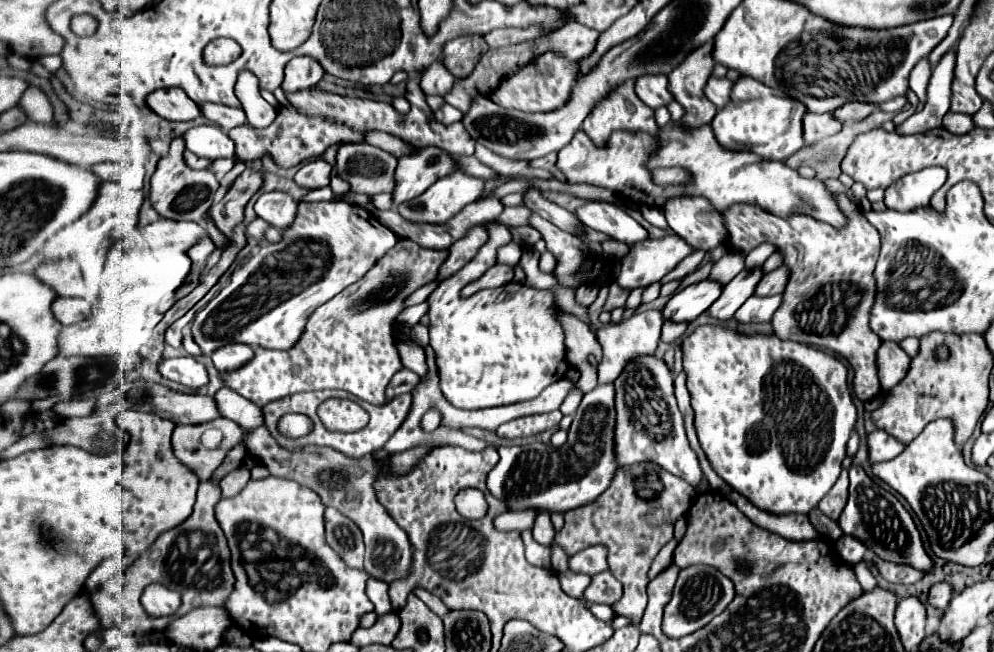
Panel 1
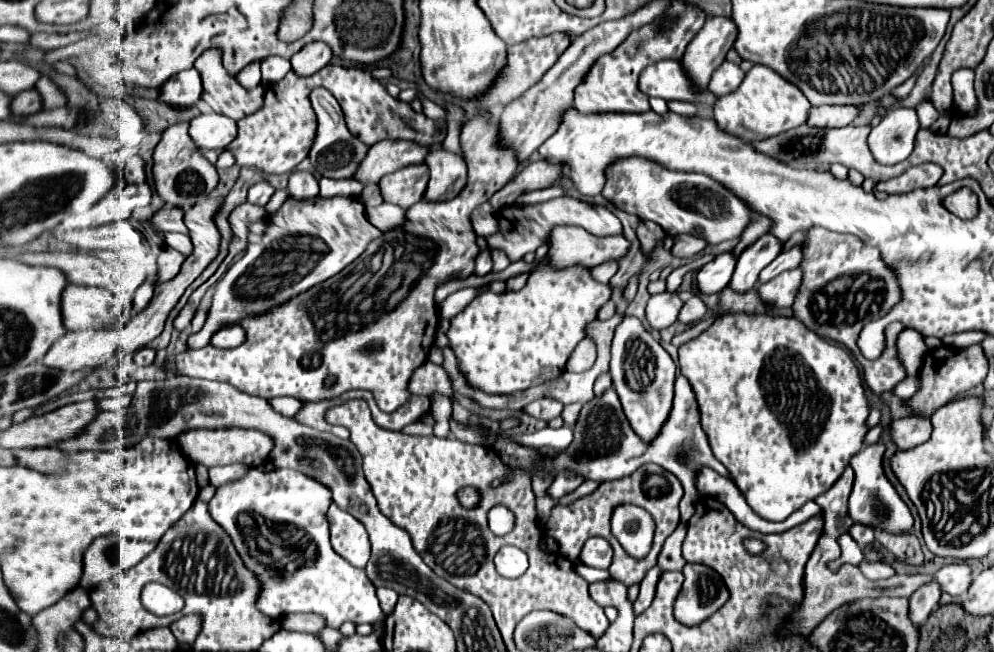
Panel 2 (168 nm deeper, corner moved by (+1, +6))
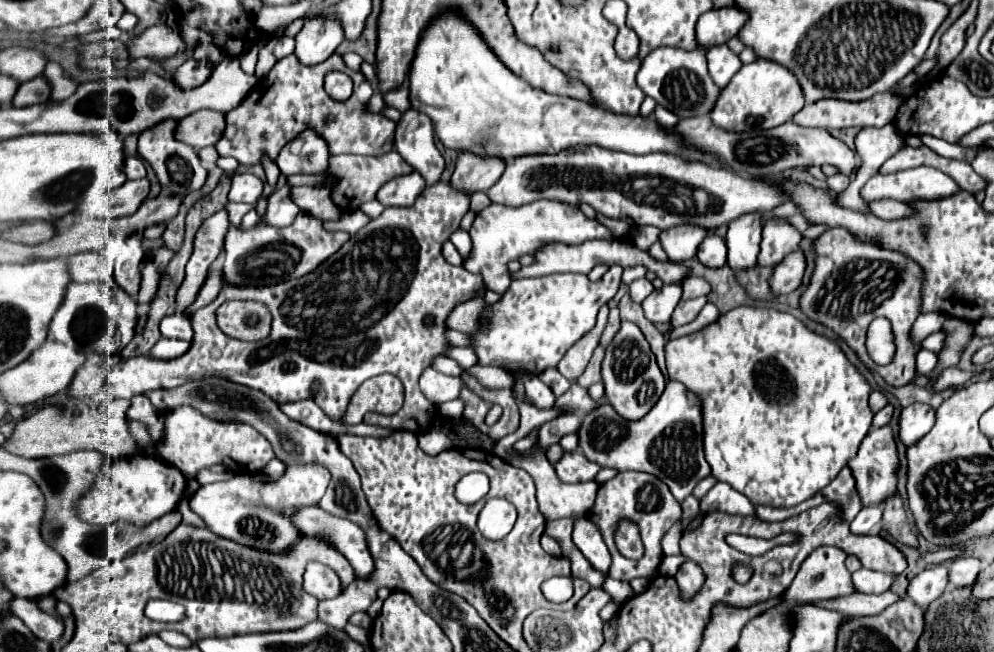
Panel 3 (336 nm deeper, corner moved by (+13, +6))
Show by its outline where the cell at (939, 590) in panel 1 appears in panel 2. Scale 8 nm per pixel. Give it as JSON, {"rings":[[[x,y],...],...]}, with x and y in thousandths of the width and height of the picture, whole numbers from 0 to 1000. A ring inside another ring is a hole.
{"rings":[[[964,863],[964,867],[952,867],[946,876],[942,876],[940,888],[946,894],[948,906],[964,916],[968,910],[974,906],[976,894],[978,894],[978,882],[976,882],[976,870],[972,863]]]}

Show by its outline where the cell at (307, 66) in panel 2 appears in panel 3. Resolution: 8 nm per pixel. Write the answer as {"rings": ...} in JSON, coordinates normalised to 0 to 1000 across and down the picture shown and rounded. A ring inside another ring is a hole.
{"rings":[[[312,29],[298,54],[298,84],[306,100],[328,94],[346,63],[346,44],[340,29]]]}

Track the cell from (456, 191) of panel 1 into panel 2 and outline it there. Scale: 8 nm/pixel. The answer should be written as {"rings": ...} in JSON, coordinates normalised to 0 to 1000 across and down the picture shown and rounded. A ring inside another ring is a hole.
{"rings":[[[435,222],[429,241],[433,253],[433,278],[427,296],[427,308],[443,311],[457,305],[471,281],[471,256],[463,238],[449,232],[445,222]]]}

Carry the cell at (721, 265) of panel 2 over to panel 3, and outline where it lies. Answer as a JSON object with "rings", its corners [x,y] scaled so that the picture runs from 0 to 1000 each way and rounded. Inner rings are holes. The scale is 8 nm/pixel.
{"rings":[[[716,357],[702,379],[702,400],[710,410],[726,410],[730,403],[730,370],[728,363]]]}

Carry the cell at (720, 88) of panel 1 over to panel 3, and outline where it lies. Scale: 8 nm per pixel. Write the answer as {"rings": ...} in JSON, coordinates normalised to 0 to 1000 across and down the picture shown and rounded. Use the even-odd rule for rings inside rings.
{"rings":[[[732,69],[714,72],[712,109],[724,137],[728,137],[732,130],[732,124],[742,112],[744,103],[746,103],[746,94],[742,90],[742,84]]]}

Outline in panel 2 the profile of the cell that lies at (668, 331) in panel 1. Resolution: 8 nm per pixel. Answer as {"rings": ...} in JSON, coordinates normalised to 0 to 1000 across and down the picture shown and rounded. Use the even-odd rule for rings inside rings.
{"rings":[[[698,452],[698,456],[694,456],[694,459],[686,468],[686,474],[684,474],[684,480],[682,480],[682,495],[688,495],[688,498],[698,495],[698,492],[706,489],[708,480],[710,480],[710,468],[706,465],[704,456]]]}

